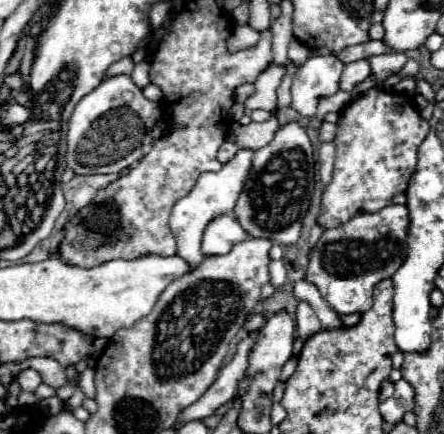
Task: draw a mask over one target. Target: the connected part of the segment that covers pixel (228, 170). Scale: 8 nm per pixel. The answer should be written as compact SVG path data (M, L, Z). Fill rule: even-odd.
M238 150L236 156L226 162L222 166L222 170L218 172L204 172L200 174L200 178L196 180L194 188L188 192L188 196L180 198L174 208L172 208L172 216L170 216L170 228L176 236L176 242L178 242L178 252L190 266L198 266L204 256L200 252L200 242L202 242L202 234L206 230L206 226L222 216L222 214L228 214L232 212L234 204L236 204L236 198L244 186L244 178L248 176L248 170L250 170L250 164L252 164L252 150Z

